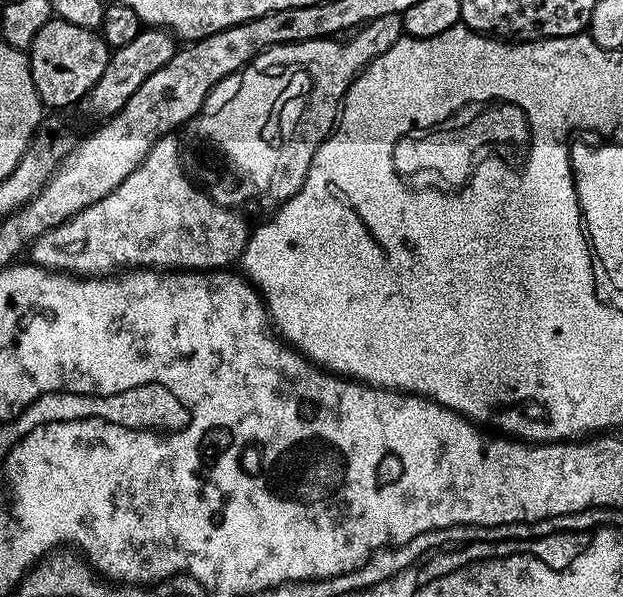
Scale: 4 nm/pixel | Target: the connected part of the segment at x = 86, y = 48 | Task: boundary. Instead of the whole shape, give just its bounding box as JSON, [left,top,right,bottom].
[27,17,110,108]

